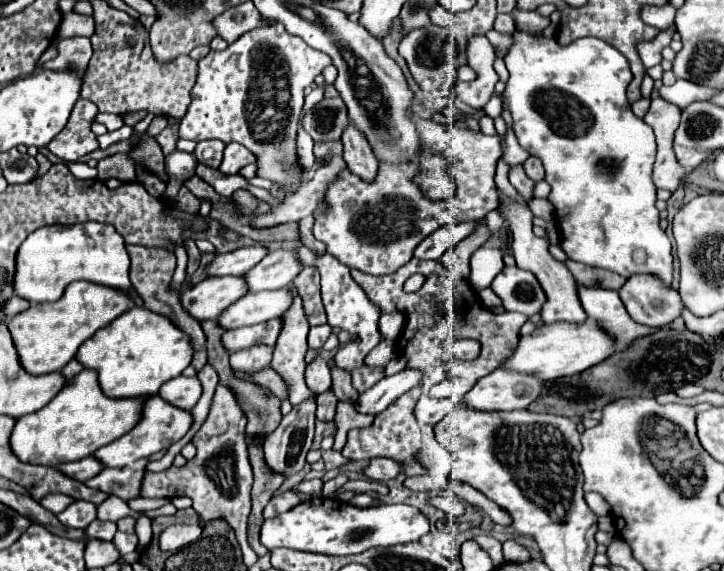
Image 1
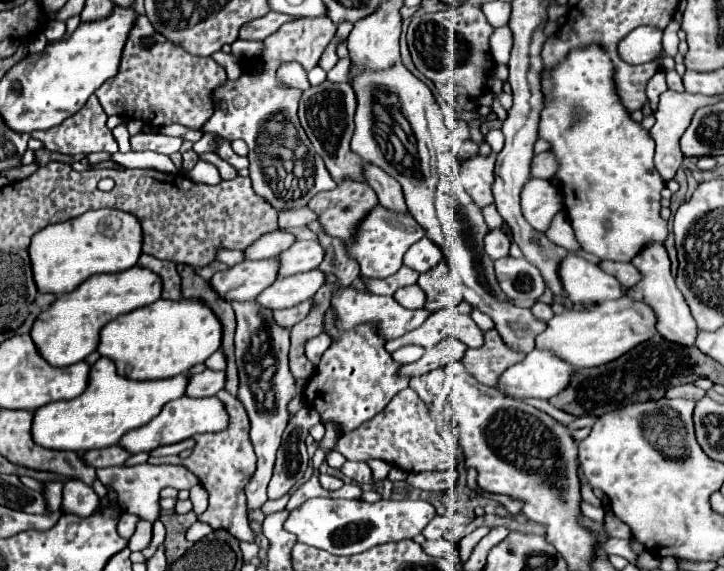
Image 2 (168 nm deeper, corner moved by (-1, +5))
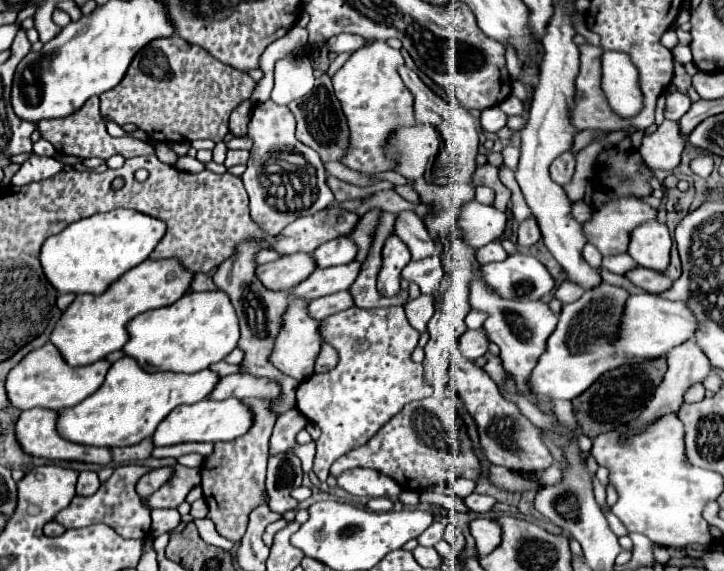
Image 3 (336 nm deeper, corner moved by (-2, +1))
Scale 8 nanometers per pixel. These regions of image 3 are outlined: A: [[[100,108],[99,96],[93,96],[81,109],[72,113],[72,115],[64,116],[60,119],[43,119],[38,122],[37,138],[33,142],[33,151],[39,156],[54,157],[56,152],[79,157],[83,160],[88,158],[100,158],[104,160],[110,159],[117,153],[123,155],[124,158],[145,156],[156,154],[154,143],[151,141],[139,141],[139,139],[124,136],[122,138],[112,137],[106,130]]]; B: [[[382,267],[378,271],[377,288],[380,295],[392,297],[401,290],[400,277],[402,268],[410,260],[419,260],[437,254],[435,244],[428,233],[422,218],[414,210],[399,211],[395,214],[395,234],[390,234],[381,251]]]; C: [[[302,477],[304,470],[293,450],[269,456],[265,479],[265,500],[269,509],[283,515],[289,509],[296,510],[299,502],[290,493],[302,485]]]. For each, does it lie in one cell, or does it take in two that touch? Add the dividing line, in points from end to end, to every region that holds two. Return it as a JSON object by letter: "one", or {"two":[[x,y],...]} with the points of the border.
{"A":{"two":[[37,137],[44,138],[58,151]]},"B":{"two":[[395,233],[408,248],[411,259]]},"C":"one"}

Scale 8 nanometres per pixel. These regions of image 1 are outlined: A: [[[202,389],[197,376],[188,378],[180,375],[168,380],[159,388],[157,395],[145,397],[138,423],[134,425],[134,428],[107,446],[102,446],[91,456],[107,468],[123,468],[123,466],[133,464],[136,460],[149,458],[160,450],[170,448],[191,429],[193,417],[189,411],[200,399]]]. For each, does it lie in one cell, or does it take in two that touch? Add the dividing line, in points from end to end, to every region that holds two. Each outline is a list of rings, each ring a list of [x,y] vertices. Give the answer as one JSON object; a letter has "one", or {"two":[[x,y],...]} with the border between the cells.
{"A":{"two":[[156,395],[172,404],[188,411]]}}

